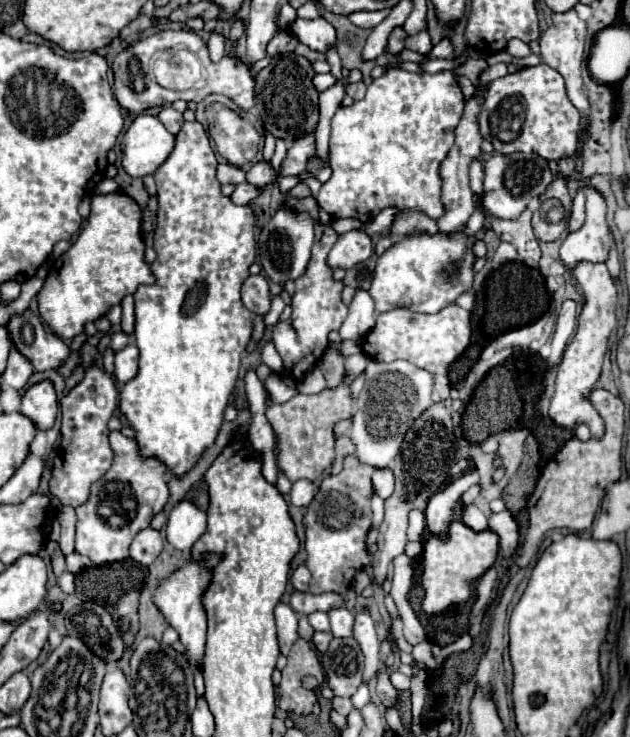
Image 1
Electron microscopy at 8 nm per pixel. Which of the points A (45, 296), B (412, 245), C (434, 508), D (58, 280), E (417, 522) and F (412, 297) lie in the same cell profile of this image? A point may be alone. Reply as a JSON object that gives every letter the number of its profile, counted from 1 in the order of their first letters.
{"A":1,"B":2,"C":3,"D":1,"E":4,"F":2}

